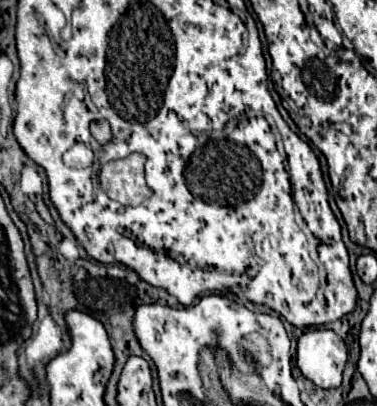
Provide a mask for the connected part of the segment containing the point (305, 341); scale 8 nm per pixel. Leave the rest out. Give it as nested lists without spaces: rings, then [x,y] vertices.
[[[309,329],[299,337],[297,367],[317,387],[339,387],[345,361],[347,347],[331,329]]]

